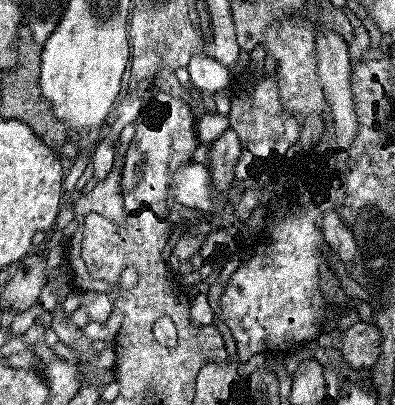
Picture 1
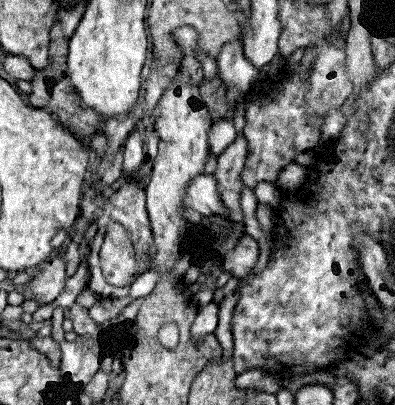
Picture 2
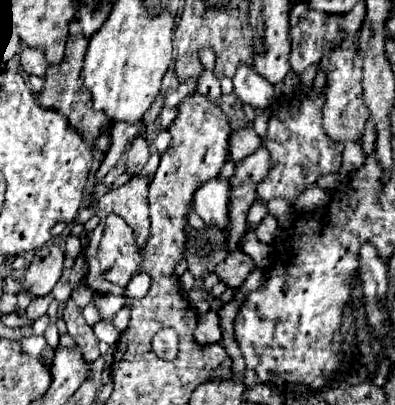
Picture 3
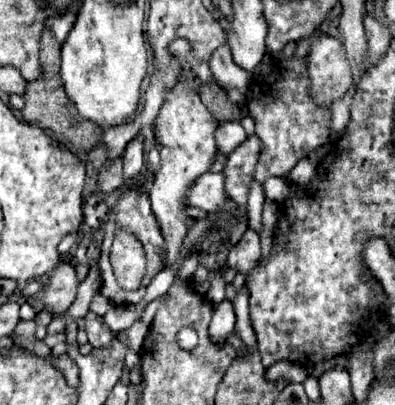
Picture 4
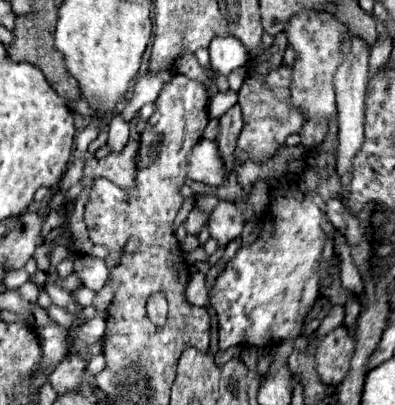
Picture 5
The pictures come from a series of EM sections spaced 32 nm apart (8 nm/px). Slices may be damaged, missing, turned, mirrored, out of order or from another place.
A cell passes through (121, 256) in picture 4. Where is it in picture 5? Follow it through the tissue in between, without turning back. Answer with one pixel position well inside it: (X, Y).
(144, 366)

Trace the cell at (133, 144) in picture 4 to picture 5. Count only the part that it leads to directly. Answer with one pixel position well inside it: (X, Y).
(119, 131)

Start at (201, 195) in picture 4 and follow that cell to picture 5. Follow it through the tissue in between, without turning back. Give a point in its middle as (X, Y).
(207, 164)

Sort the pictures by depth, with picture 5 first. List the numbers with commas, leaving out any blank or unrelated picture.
5, 1, 3, 2, 4

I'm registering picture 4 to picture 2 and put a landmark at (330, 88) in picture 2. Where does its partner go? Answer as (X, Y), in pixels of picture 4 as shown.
(329, 80)

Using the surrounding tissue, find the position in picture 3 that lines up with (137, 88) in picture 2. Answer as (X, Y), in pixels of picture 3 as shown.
(155, 94)

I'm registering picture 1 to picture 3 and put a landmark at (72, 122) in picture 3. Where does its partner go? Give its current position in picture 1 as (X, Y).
(38, 132)

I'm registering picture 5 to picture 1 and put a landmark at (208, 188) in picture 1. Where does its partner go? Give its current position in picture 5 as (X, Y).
(214, 161)

